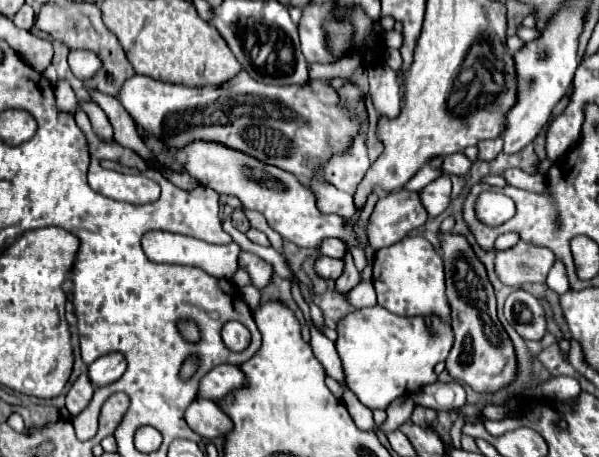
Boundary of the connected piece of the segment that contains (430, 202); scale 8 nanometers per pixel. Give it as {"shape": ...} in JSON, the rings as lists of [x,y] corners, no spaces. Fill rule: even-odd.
{"shape":[[[441,174],[437,180],[427,184],[421,190],[421,200],[429,212],[429,216],[439,216],[449,206],[449,194],[451,194],[451,180],[447,174]]]}

